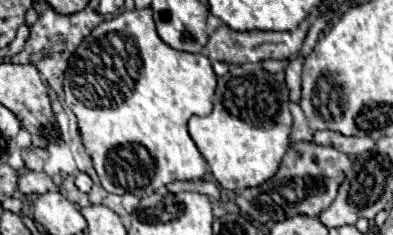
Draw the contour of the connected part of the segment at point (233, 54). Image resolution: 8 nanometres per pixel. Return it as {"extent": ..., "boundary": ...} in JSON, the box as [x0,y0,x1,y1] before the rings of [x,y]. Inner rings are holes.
{"extent":[206,19,308,65],"boundary":[[[304,19],[300,23],[298,29],[294,31],[286,31],[286,33],[274,33],[274,31],[232,31],[226,25],[220,25],[220,29],[214,31],[214,35],[210,35],[206,51],[208,51],[208,59],[210,61],[224,61],[224,63],[234,63],[234,65],[246,65],[246,63],[258,63],[264,59],[280,59],[280,57],[290,57],[294,53],[300,51],[304,37],[308,33],[308,19]]]}

